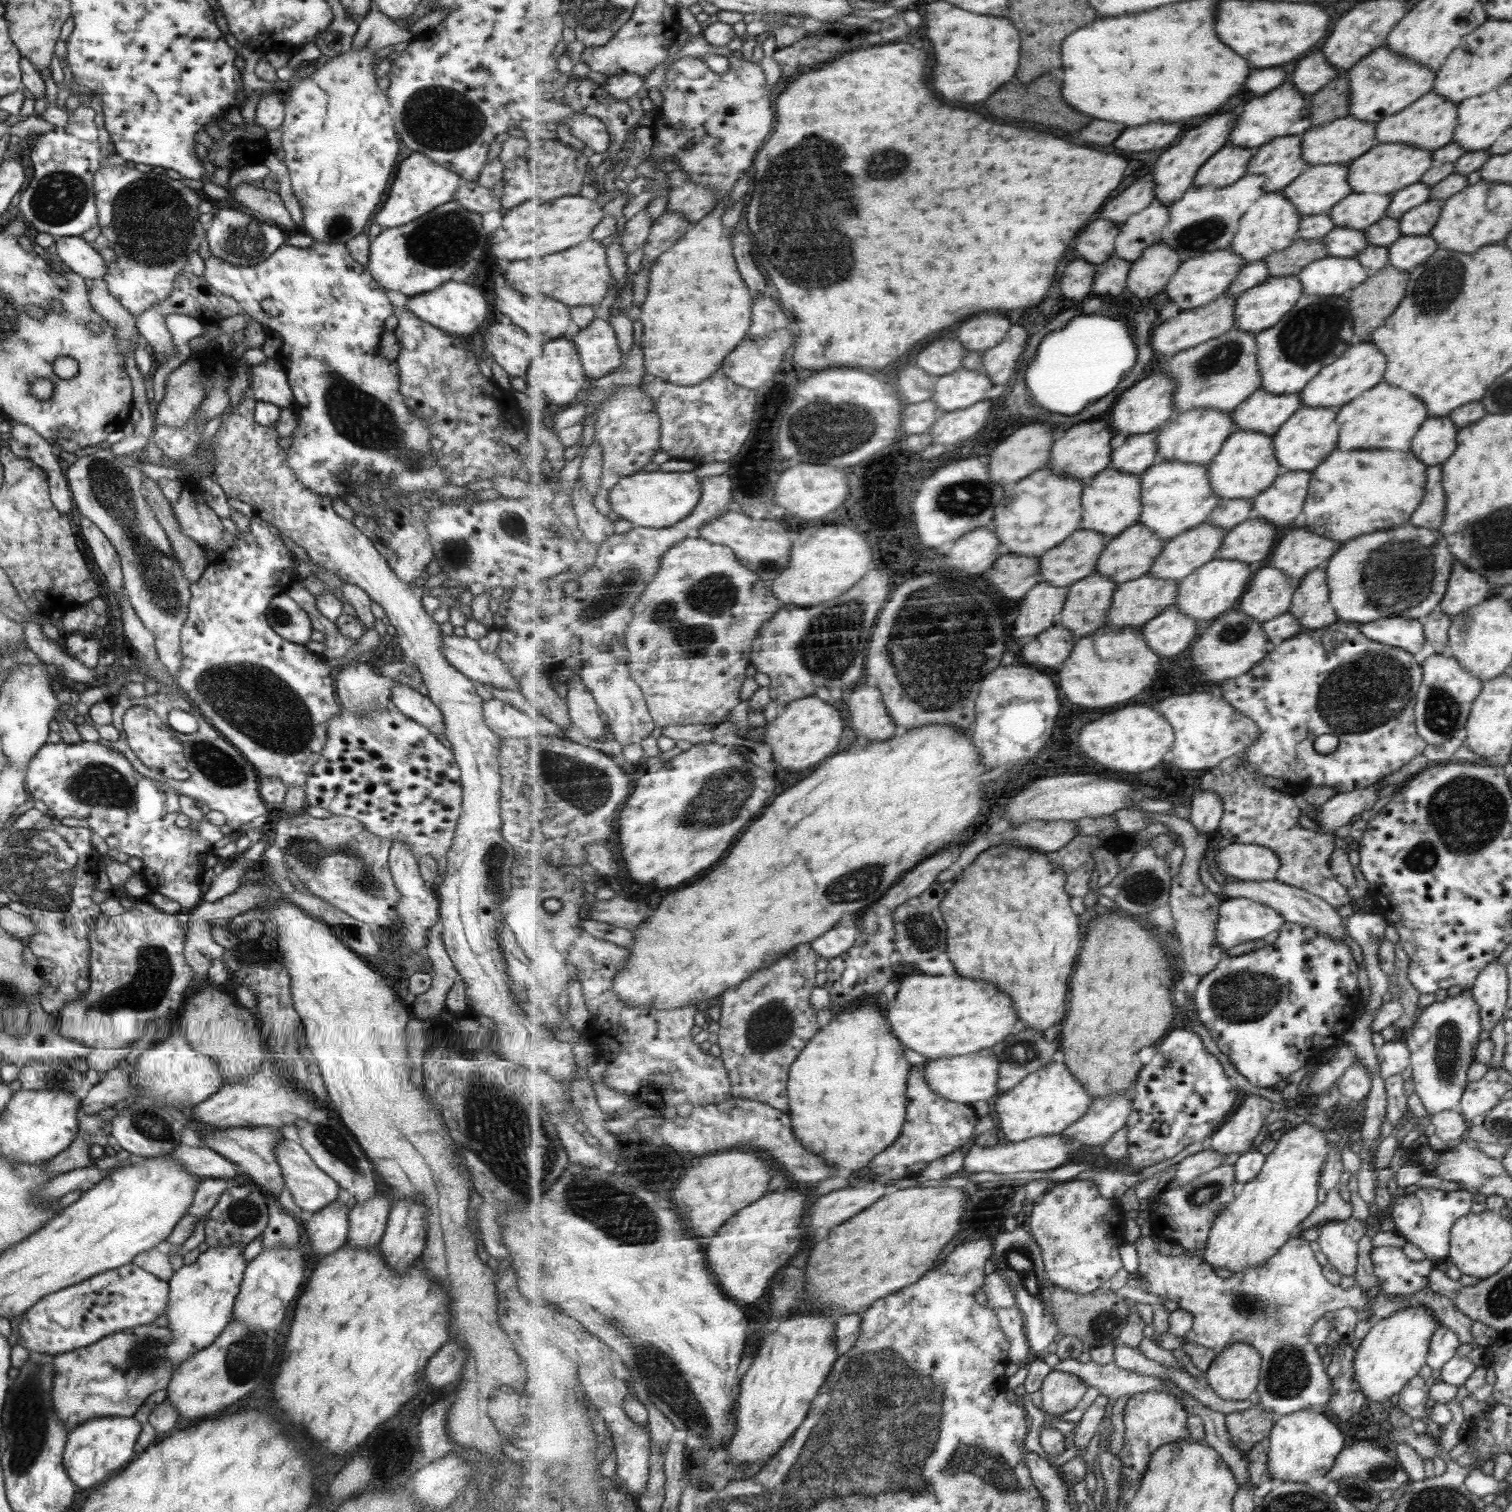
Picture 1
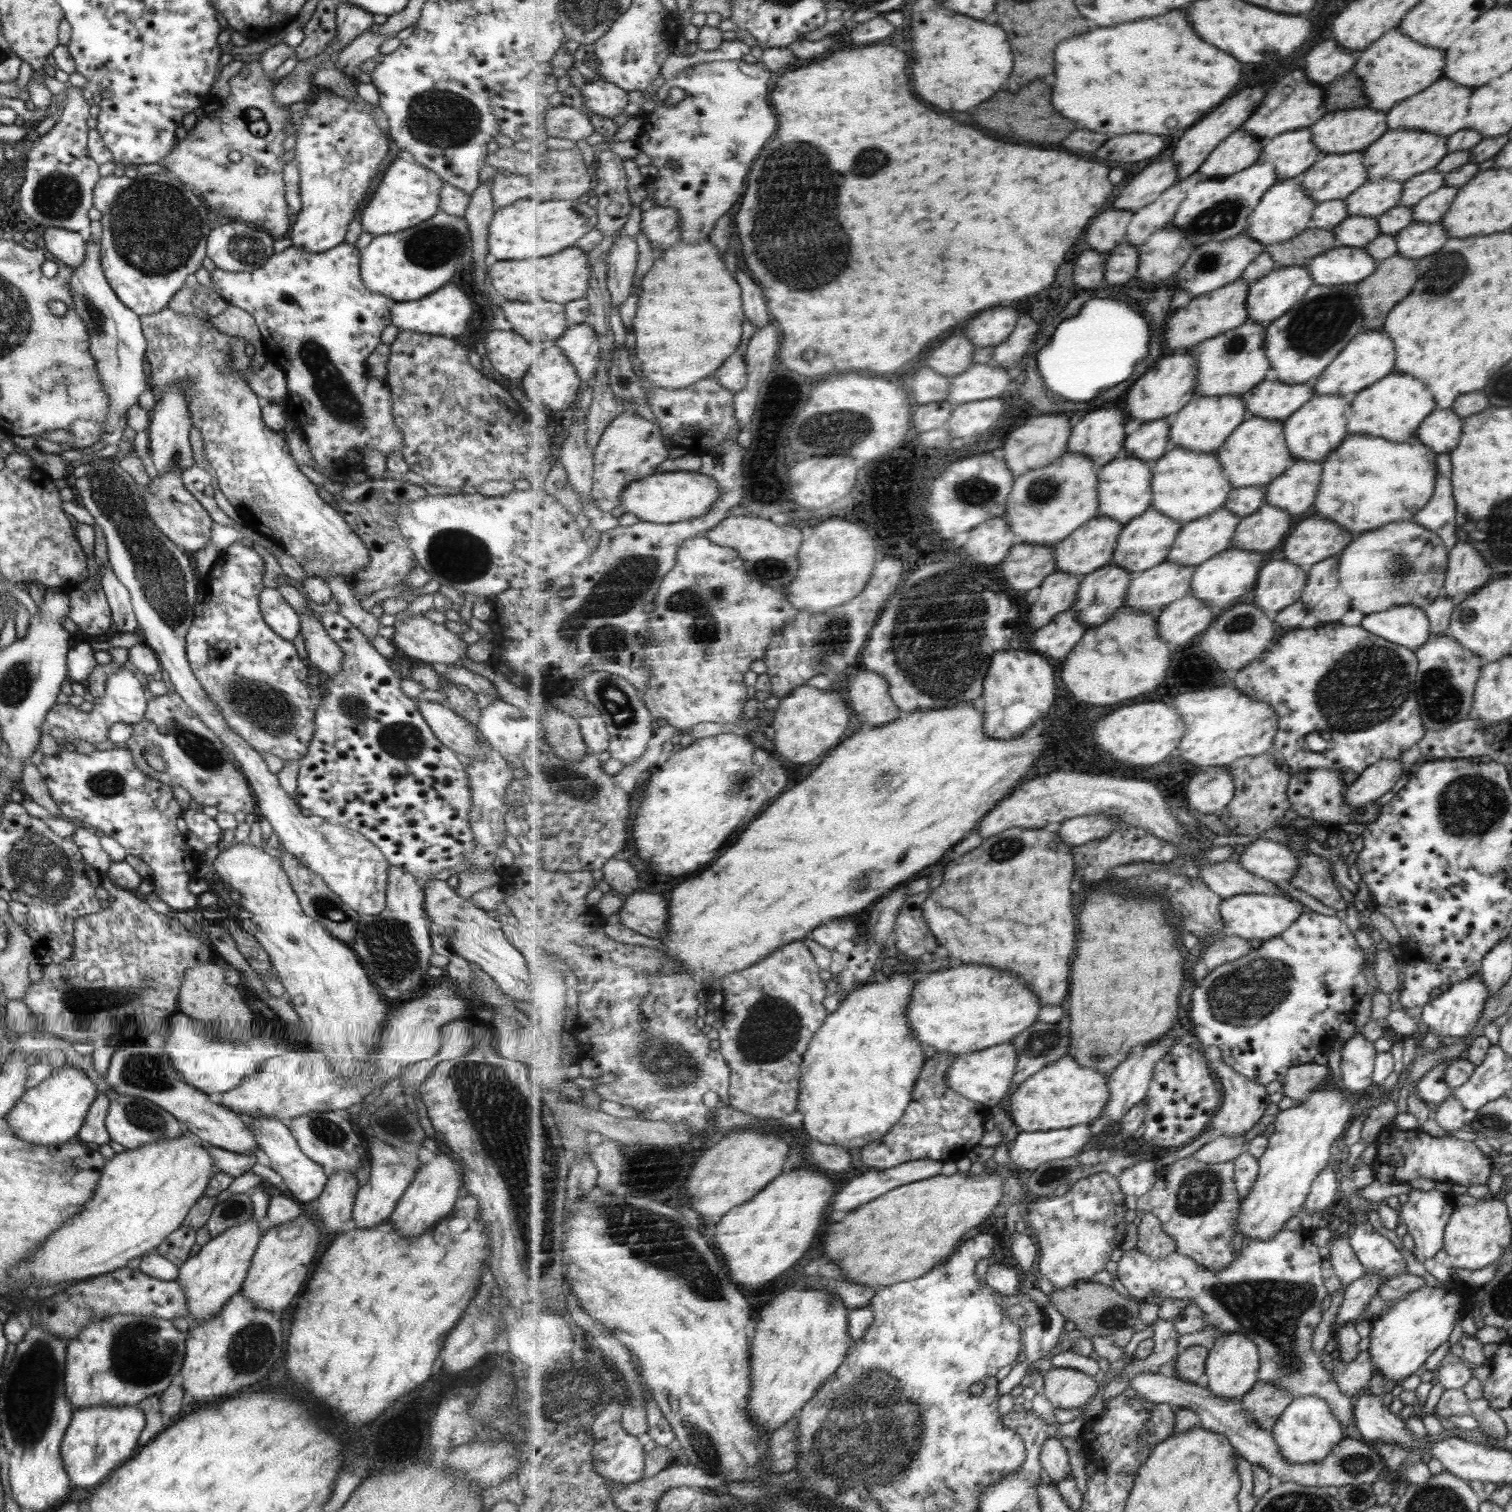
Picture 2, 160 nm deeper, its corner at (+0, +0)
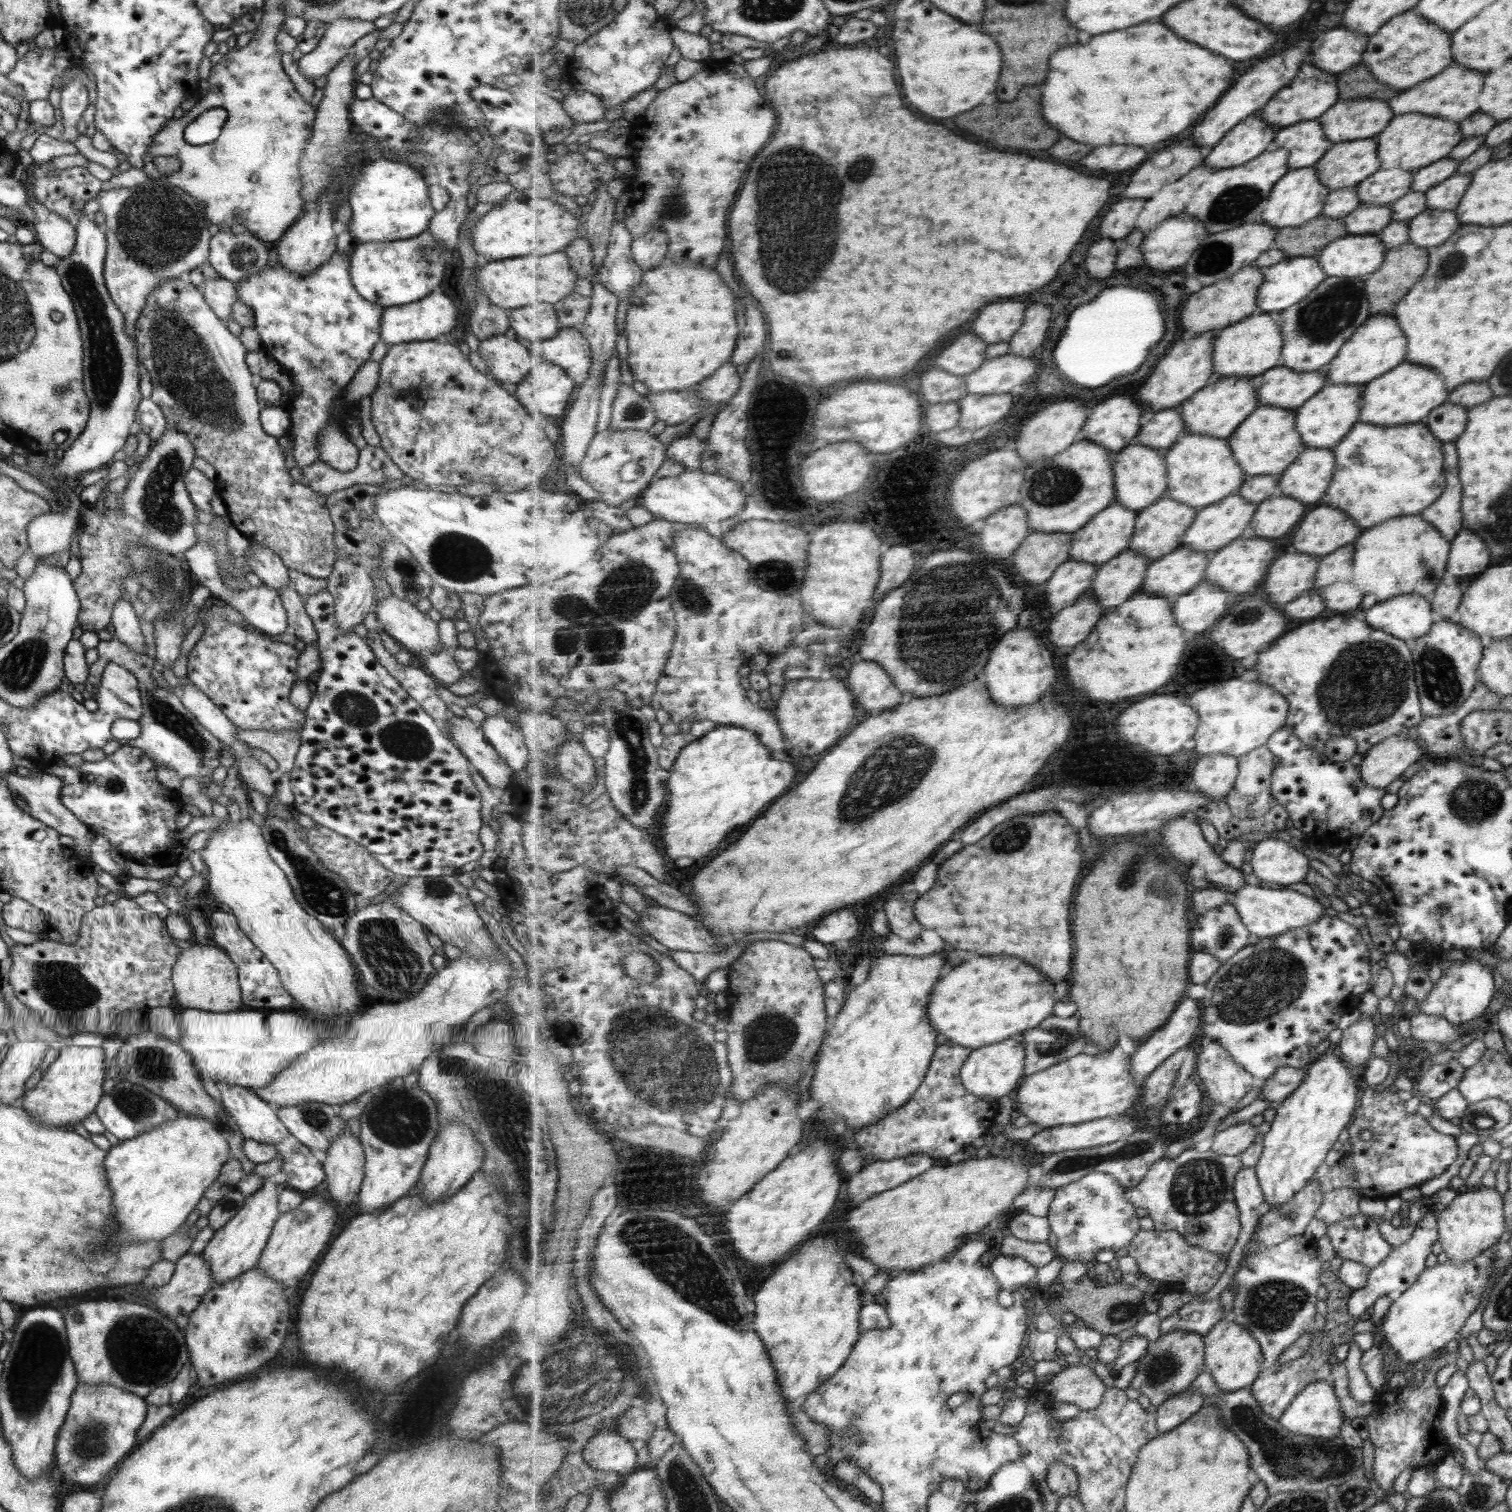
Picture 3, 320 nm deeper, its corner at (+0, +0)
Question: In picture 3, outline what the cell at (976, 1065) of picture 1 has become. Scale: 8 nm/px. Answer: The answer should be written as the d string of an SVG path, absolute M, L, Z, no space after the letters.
M1020 1037L986 1046L973 1052L962 1071L966 1088L978 1098L1006 1102L1010 1092L1018 1091L1027 1076L1026 1046Z

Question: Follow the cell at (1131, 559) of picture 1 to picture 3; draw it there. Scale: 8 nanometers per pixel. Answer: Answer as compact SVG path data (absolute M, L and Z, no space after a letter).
M1172 497L1161 498L1156 504L1139 513L1130 550L1145 555L1151 561L1164 558L1180 549L1186 541L1188 530L1194 524L1200 510Z

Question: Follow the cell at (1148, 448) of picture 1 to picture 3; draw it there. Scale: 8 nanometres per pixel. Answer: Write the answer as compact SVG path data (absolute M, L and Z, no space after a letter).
M1179 408L1161 410L1142 427L1138 442L1167 453L1185 432L1186 420Z

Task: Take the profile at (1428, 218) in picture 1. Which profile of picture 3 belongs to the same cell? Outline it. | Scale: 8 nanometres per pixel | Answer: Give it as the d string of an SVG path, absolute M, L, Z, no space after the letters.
M1454 173L1450 178L1429 188L1424 196L1426 206L1438 210L1454 211L1471 181L1470 173Z

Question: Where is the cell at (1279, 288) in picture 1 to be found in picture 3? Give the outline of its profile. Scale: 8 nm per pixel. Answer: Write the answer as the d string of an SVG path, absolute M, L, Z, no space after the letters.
M1289 257L1271 267L1264 267L1266 282L1259 290L1258 304L1262 311L1276 316L1283 310L1305 301L1328 276L1317 257Z

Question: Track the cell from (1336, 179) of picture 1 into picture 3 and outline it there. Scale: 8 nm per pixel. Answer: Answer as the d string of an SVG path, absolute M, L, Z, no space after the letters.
M1374 138L1353 140L1350 142L1333 143L1333 148L1329 149L1318 162L1316 168L1319 170L1319 177L1329 190L1356 187L1359 182L1368 178L1381 168L1381 161L1377 157L1377 143Z

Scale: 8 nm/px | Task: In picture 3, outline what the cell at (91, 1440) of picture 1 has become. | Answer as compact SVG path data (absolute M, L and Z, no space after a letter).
M78 1385L54 1447L58 1470L80 1484L96 1484L111 1475L136 1444L136 1433L147 1415L144 1397L112 1385Z

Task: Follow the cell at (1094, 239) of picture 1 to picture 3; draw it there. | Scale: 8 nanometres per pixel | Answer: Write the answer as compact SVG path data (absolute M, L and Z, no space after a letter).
M1124 198L1106 210L1102 224L1102 236L1122 240L1128 238L1135 230L1138 219L1147 205L1143 198Z

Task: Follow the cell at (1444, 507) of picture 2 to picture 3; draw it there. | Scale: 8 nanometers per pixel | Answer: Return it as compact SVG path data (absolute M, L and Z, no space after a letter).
M1445 442L1442 445L1444 455L1445 489L1430 506L1420 515L1429 522L1439 534L1452 543L1462 526L1461 498L1462 484L1459 477L1459 456L1455 442Z

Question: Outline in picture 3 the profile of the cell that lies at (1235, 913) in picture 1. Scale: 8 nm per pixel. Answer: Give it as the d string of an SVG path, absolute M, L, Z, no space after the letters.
M1246 885L1237 891L1236 896L1235 905L1246 926L1249 926L1250 932L1260 939L1272 938L1288 933L1290 930L1312 926L1325 914L1325 908L1318 899L1285 887L1271 889L1268 886Z

